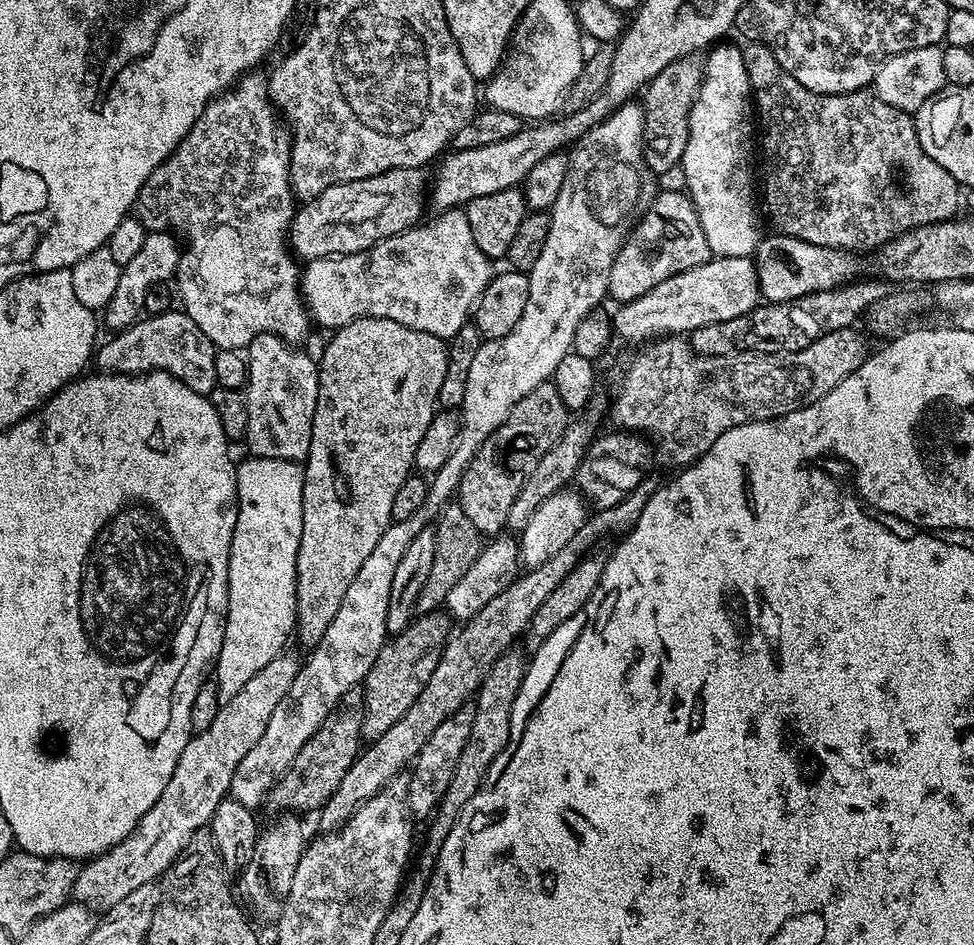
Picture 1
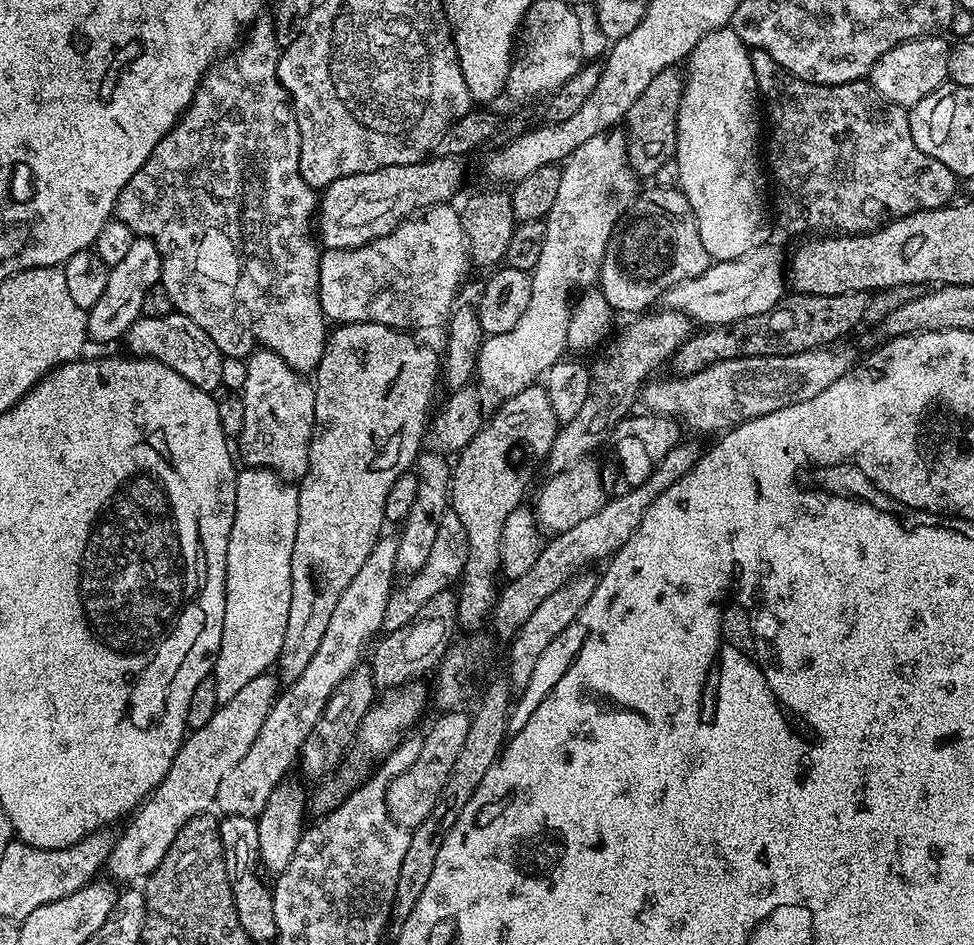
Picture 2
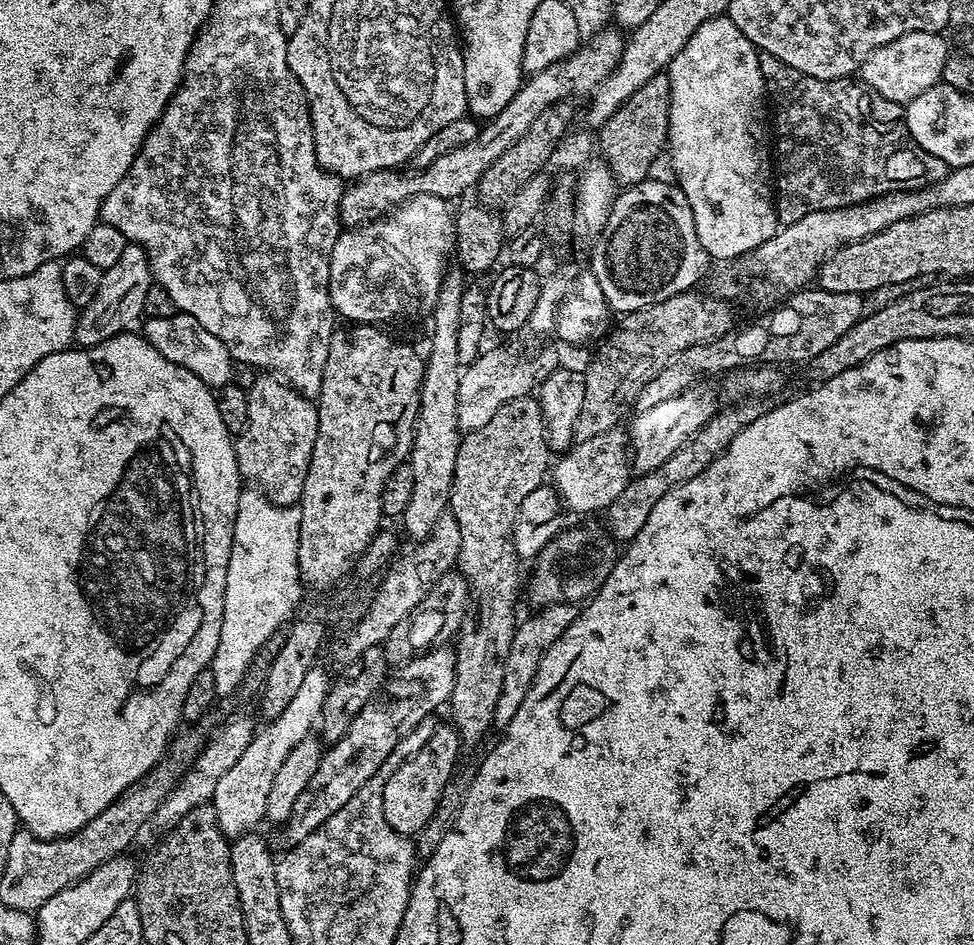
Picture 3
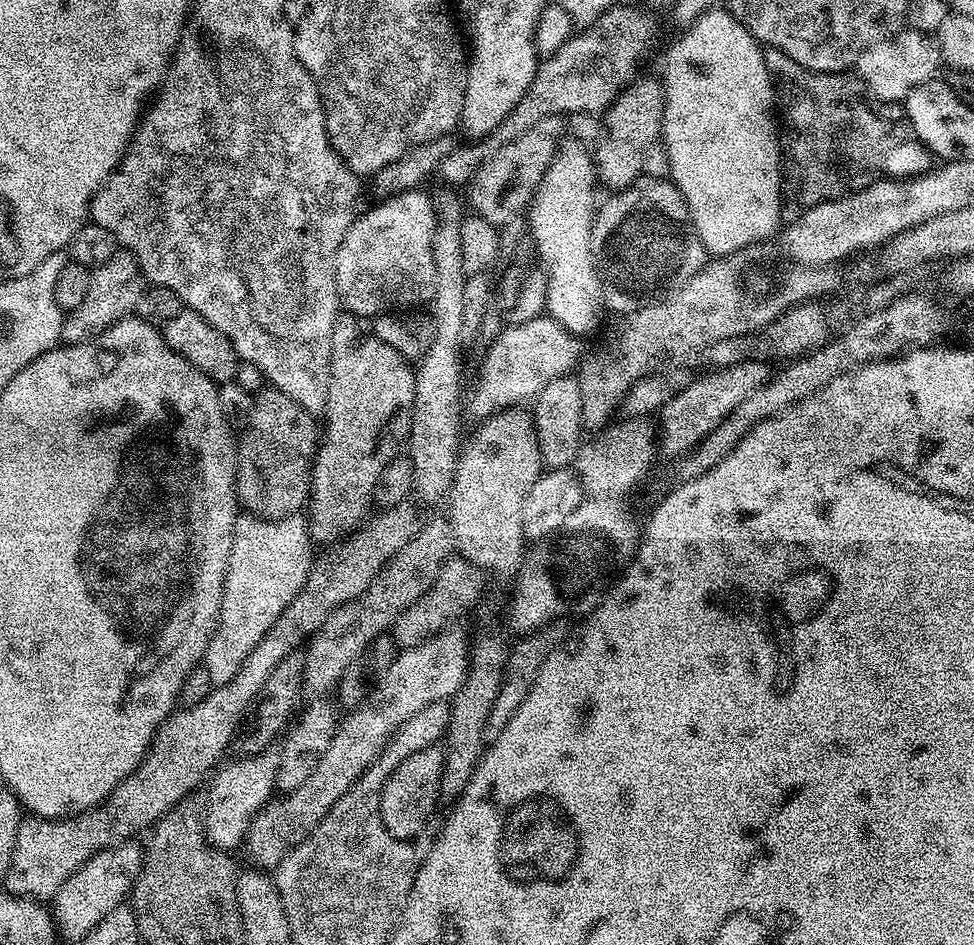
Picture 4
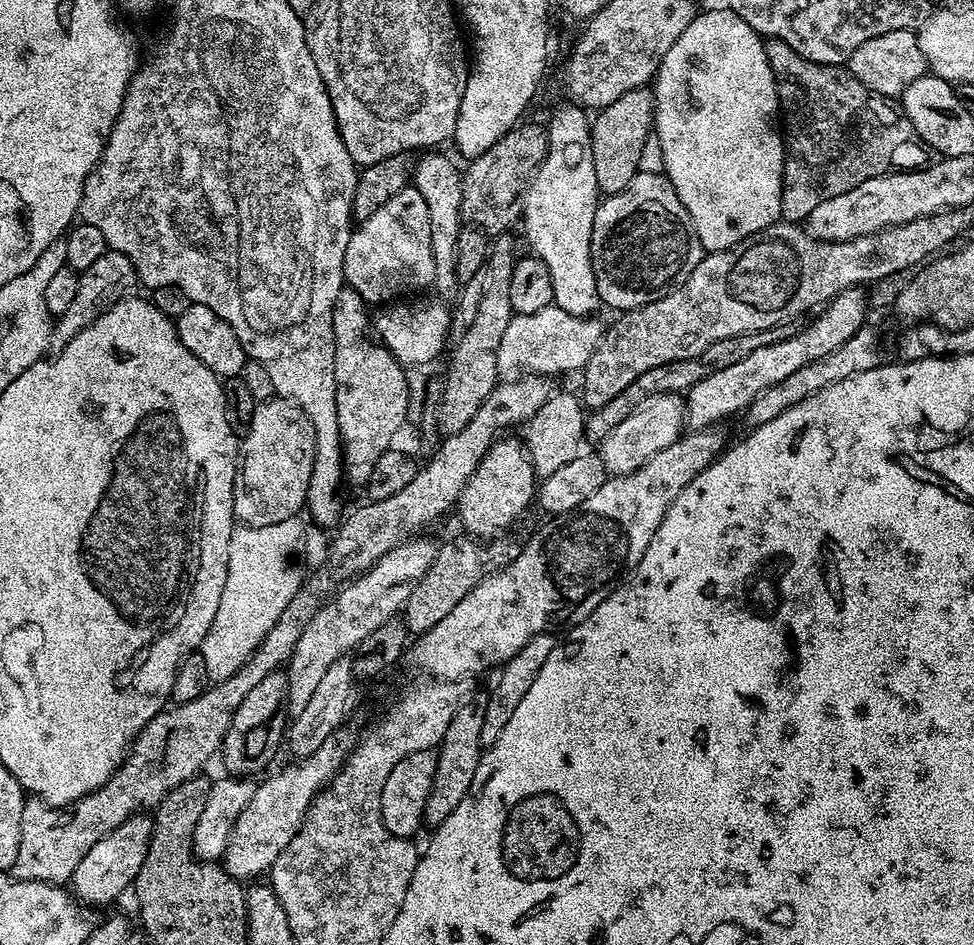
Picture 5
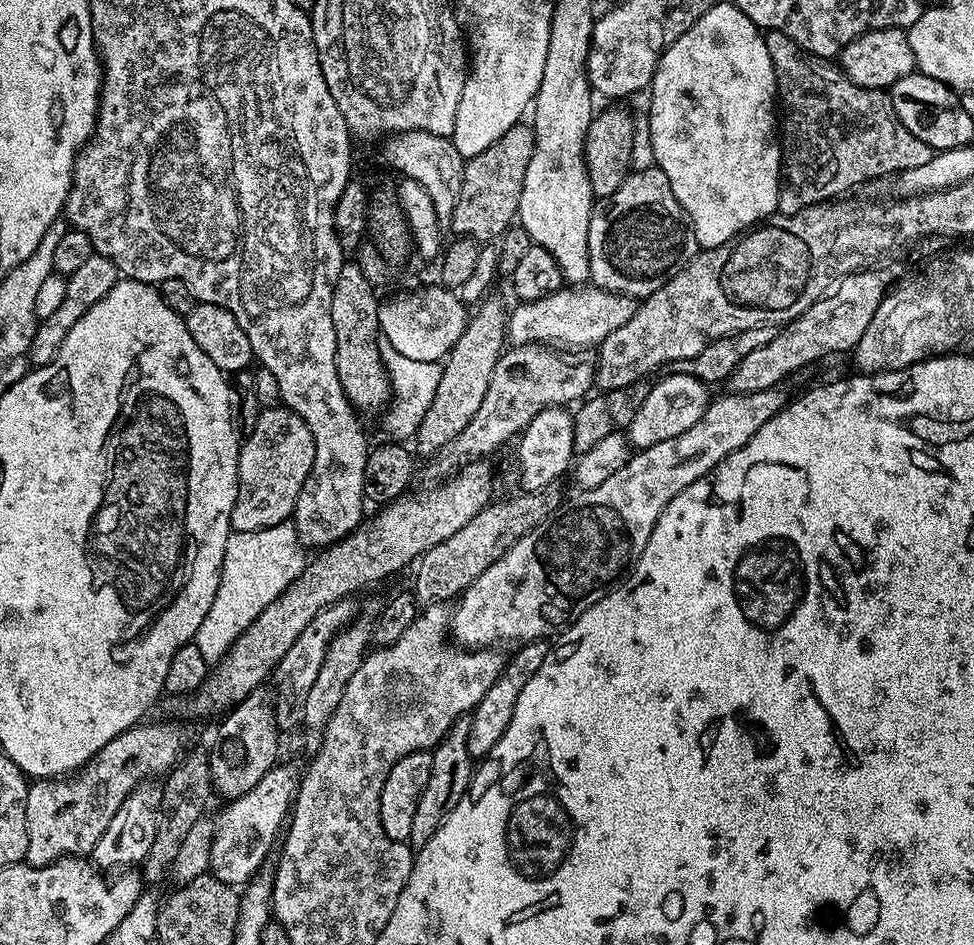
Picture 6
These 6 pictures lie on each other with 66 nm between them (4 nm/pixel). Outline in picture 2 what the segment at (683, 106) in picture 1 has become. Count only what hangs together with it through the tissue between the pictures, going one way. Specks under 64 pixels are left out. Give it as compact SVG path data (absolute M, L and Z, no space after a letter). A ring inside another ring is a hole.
M671 71L658 74L638 94L638 102L630 106L626 117L626 143L628 146L628 162L636 171L637 177L652 178L661 166L673 159L676 146L676 115L678 114L682 84L672 77Z

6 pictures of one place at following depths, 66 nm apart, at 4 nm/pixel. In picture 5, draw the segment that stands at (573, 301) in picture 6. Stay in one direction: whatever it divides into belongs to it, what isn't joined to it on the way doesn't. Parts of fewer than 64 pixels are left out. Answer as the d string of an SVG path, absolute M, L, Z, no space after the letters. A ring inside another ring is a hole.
M555 306L525 316L513 315L498 346L498 366L501 373L535 374L545 378L552 378L559 372L579 373L606 331L606 324L596 319L566 314L566 310Z

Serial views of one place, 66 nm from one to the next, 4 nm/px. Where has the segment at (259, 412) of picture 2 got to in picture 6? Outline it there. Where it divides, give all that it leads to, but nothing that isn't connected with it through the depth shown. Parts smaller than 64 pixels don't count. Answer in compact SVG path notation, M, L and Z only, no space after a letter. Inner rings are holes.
M283 406L263 409L240 446L240 485L232 511L232 532L266 530L291 521L298 494L302 494L302 486L313 466L314 438L304 419Z

